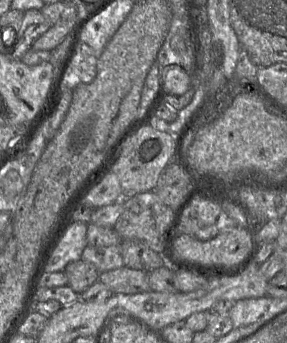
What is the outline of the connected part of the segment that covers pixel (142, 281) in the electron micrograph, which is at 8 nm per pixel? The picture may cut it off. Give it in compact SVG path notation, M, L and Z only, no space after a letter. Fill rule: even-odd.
M124 266L99 274L98 280L106 285L113 294L132 295L151 291L145 271Z

